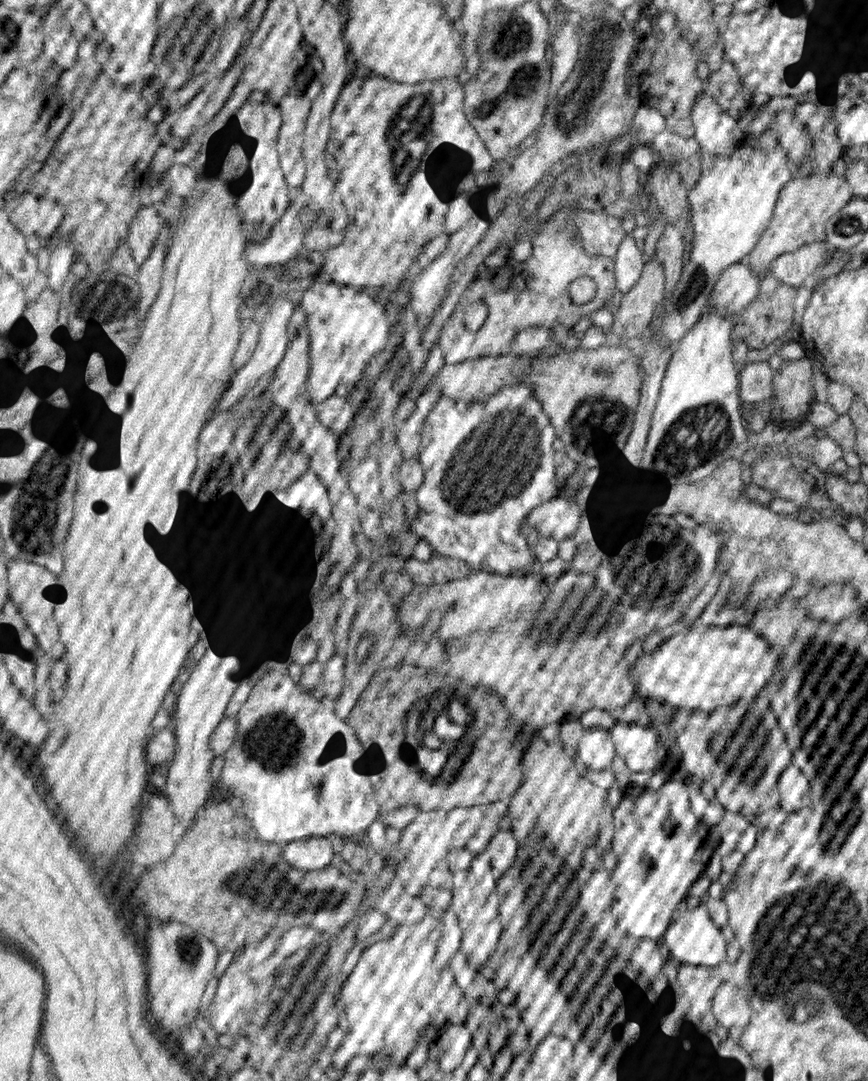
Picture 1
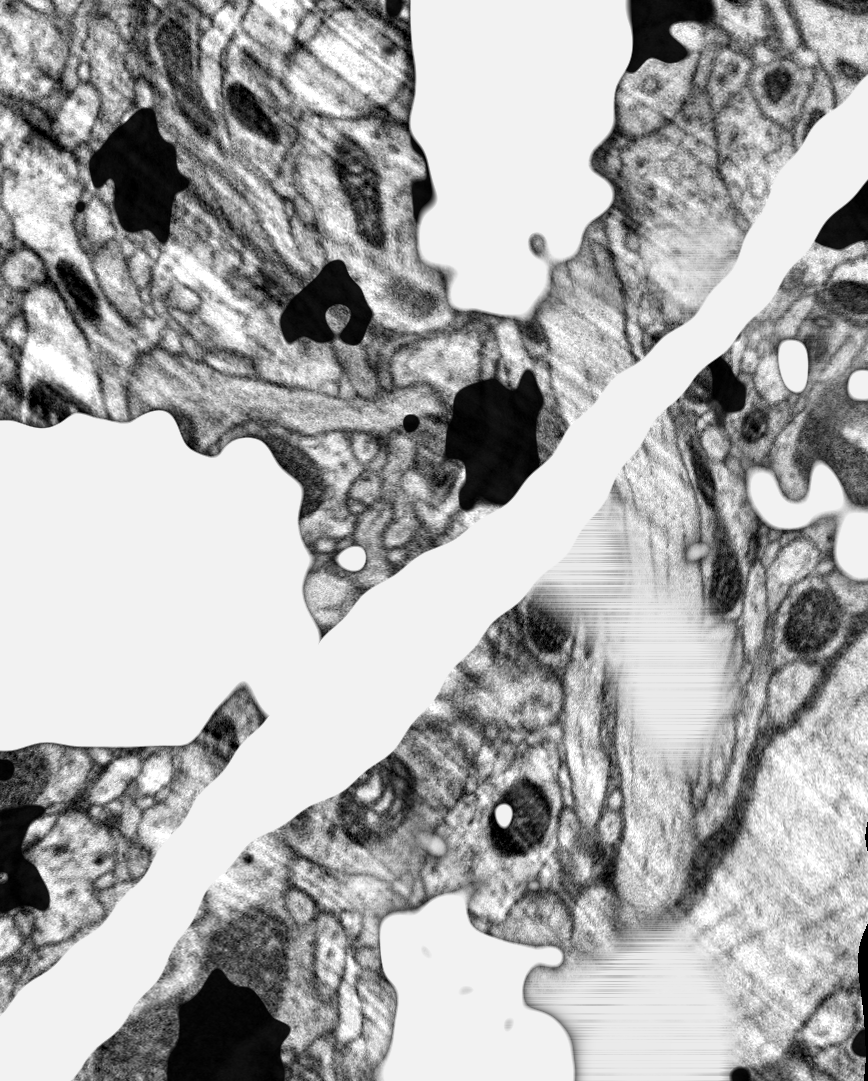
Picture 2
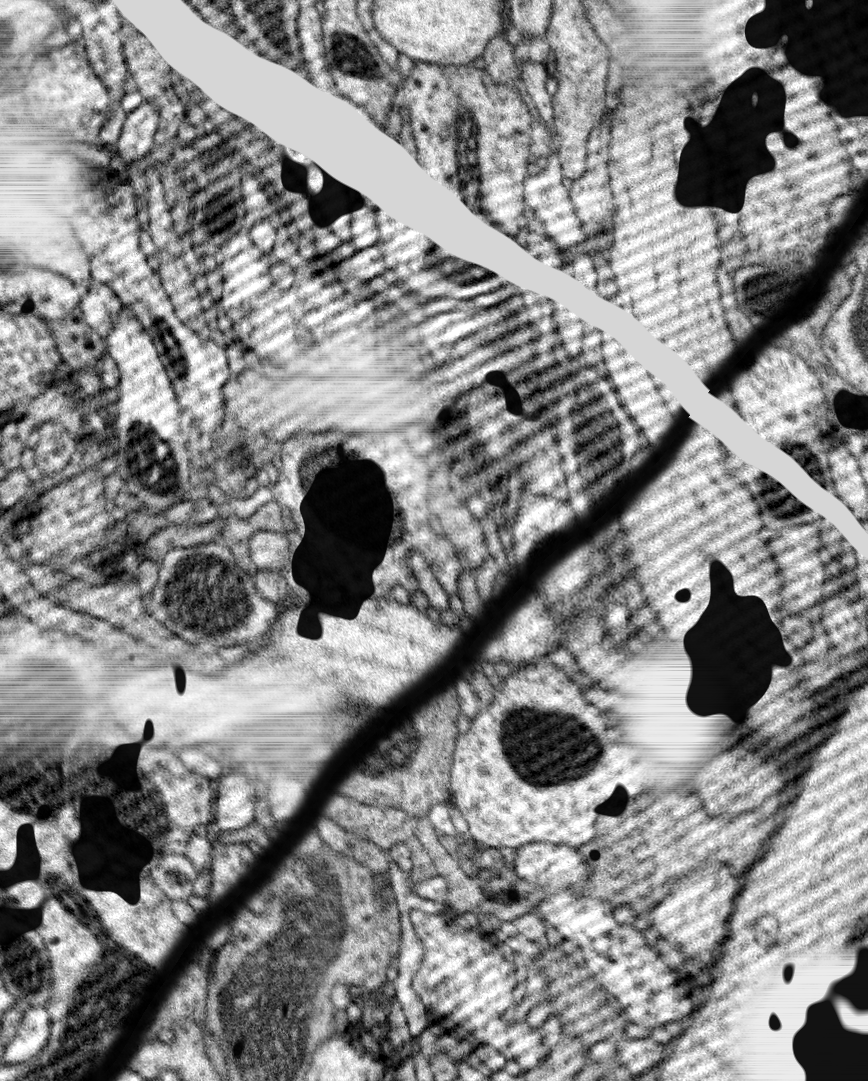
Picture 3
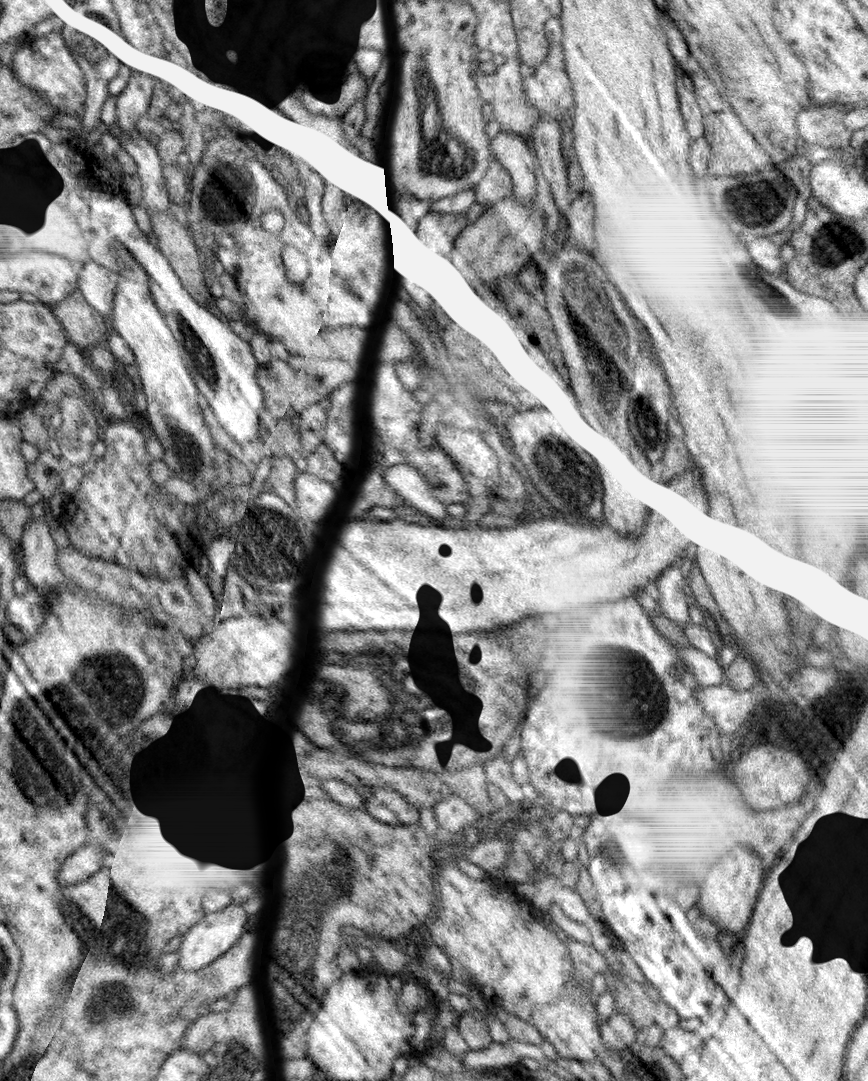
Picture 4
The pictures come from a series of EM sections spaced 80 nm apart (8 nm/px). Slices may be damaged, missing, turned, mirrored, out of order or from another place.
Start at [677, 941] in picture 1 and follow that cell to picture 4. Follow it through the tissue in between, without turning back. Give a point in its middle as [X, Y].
[214, 934]

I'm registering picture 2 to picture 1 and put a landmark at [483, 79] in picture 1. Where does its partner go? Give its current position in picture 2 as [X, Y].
[279, 104]

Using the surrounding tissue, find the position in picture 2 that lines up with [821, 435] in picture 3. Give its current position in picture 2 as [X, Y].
[746, 546]

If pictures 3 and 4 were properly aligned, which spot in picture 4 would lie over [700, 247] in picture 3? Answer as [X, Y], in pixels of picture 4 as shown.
[670, 150]

